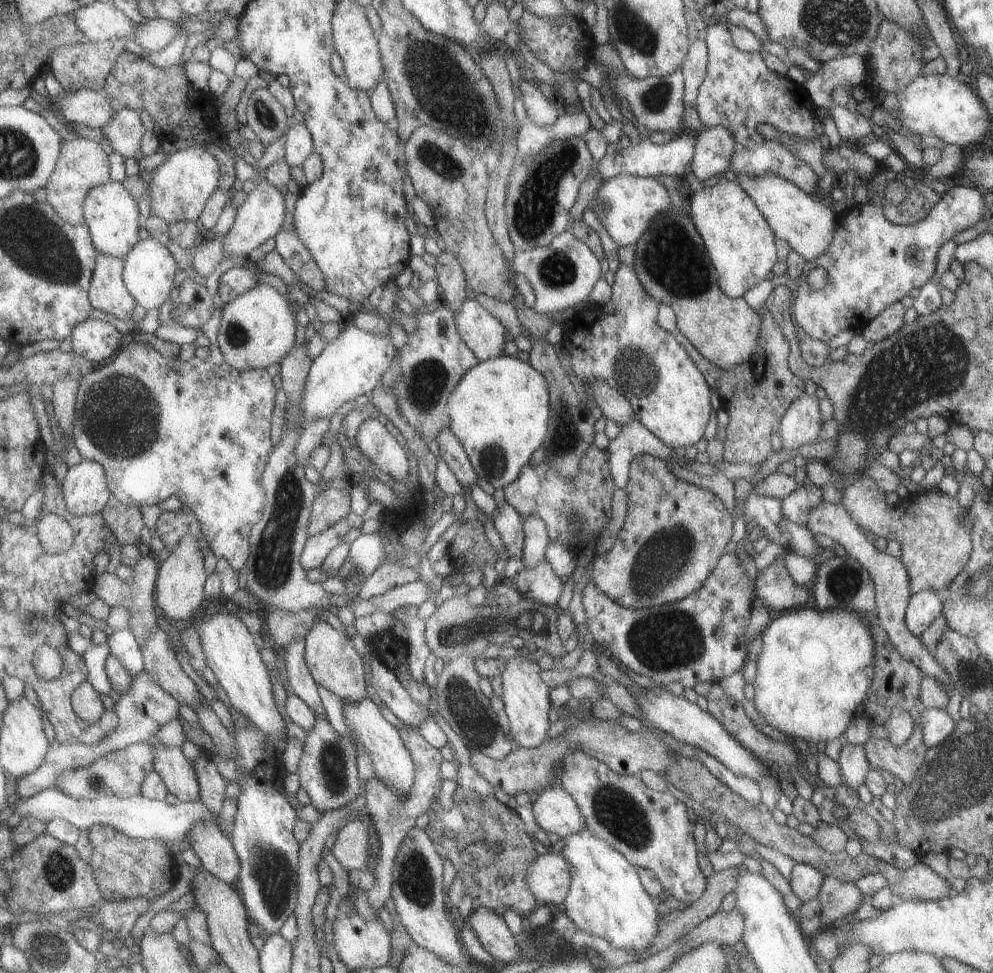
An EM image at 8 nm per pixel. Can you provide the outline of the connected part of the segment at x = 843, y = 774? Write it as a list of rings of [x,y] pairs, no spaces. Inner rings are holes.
[[[846,743],[841,746],[835,761],[839,767],[841,785],[847,789],[856,790],[870,770],[861,745],[852,746]]]

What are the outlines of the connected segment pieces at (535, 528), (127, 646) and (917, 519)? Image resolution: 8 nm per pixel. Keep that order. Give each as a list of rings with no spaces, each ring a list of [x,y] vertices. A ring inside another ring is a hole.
[[[527,514],[522,518],[524,544],[522,562],[525,567],[533,567],[544,559],[544,551],[549,542],[543,522],[536,516]]]
[[[129,628],[115,631],[109,638],[110,652],[119,658],[119,661],[128,671],[137,677],[145,671],[144,655],[137,638]]]
[[[867,477],[850,482],[844,486],[842,492],[840,504],[857,527],[871,531],[875,536],[882,537],[887,542],[896,541],[900,545],[897,558],[905,568],[911,593],[917,593],[923,588],[944,591],[969,559],[972,550],[970,542],[972,521],[968,516],[968,509],[962,508],[956,498],[933,489],[923,490],[923,492],[908,493],[904,498],[900,498],[896,505],[889,508],[884,503],[885,493],[877,487],[873,479]]]

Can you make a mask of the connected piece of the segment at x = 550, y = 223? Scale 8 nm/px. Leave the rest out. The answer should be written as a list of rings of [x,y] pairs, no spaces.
[[[572,135],[555,139],[510,170],[504,193],[504,216],[514,251],[548,246],[555,236],[569,228],[569,210],[575,203],[579,186],[594,166],[582,136]]]

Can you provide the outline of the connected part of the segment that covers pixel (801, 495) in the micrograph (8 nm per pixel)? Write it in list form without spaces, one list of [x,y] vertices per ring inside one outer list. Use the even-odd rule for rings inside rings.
[[[811,484],[799,485],[788,496],[780,499],[780,514],[796,526],[806,525],[806,515],[822,500],[821,490]]]

